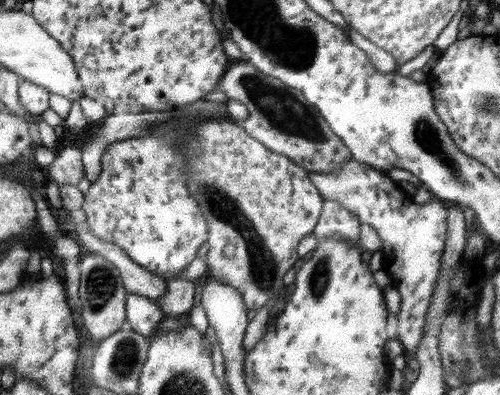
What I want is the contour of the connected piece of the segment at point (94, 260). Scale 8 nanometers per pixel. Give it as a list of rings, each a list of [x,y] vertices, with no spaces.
[[[98,255],[81,260],[79,296],[83,308],[83,326],[91,336],[91,342],[103,341],[126,327],[126,296],[119,270],[111,262]]]

